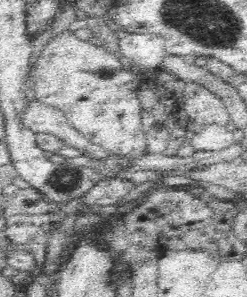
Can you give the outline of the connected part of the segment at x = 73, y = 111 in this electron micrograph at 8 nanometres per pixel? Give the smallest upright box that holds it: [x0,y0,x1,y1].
[33,28,147,158]

